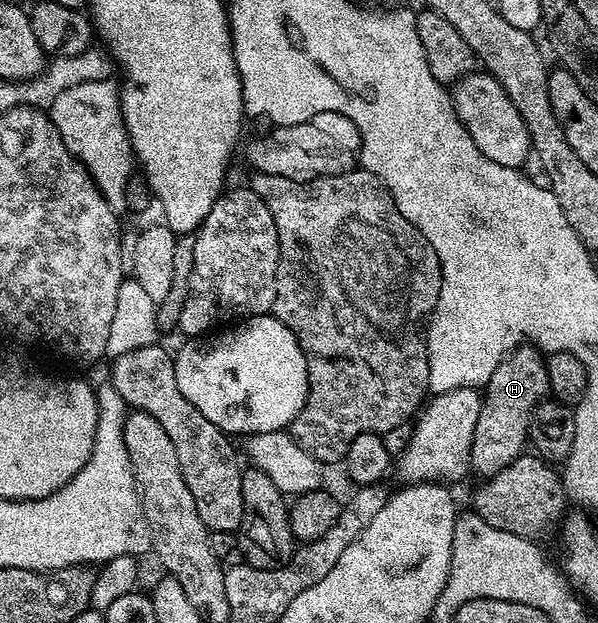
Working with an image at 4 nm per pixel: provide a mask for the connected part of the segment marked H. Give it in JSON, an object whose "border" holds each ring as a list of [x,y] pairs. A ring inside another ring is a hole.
{"border":[[[533,344],[518,346],[492,372],[482,394],[480,420],[476,420],[474,443],[470,453],[470,469],[485,480],[500,468],[512,464],[528,446],[530,422],[534,409],[547,397],[550,390],[550,372],[543,351]]]}

